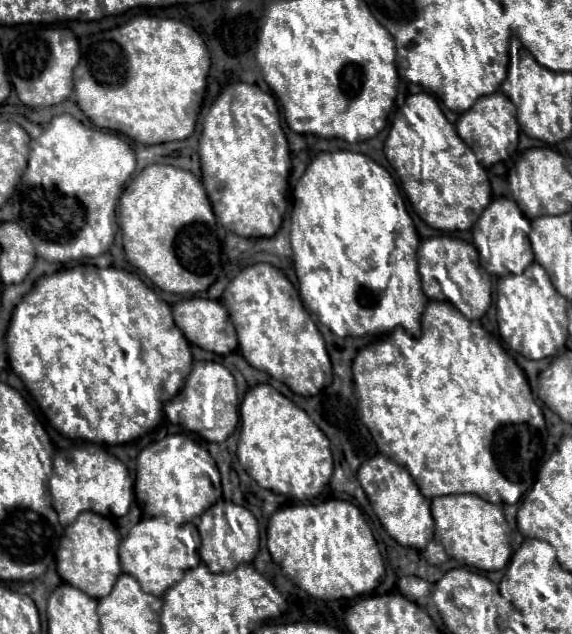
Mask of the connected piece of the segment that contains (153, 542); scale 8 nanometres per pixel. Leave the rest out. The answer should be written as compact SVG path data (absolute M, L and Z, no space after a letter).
M162 516L139 521L120 544L122 572L134 576L144 592L152 596L162 596L170 586L174 586L176 582L180 582L180 578L184 578L186 570L200 564L198 556L200 536L192 522L172 526Z

